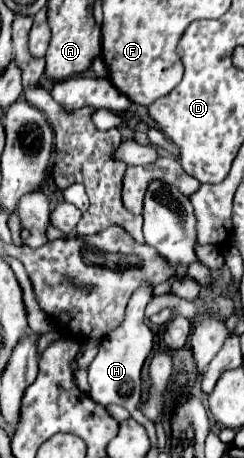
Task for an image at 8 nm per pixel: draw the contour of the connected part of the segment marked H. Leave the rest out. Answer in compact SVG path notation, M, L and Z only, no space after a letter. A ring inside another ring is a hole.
M140 286L126 308L126 316L122 326L118 330L112 330L100 346L98 356L88 368L88 382L90 382L90 398L94 398L98 404L108 406L108 404L120 404L126 410L134 412L138 402L142 400L142 364L148 358L152 344L154 344L154 334L152 330L144 324L144 308L152 298L152 288L150 286Z

